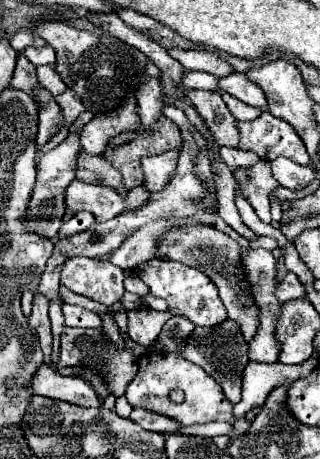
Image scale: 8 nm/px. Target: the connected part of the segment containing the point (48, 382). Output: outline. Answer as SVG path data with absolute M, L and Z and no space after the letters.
M42 366L32 382L32 390L40 396L64 400L80 406L102 406L94 386L82 376L60 376L50 366Z

